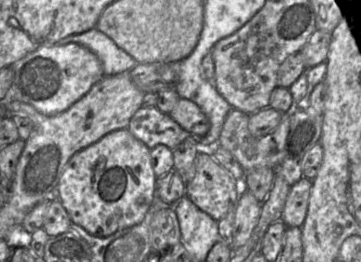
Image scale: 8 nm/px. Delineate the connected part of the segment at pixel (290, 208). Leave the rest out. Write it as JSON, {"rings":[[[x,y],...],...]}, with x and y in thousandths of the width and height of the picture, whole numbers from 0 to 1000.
{"rings":[[[839,672],[806,710],[778,821],[795,866],[839,859],[853,805],[864,706],[867,687]]]}

